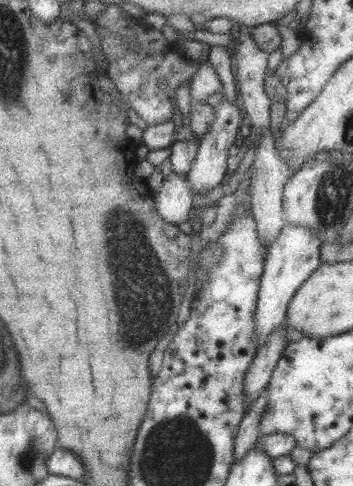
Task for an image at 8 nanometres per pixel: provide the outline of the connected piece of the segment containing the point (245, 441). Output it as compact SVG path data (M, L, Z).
M266 393L258 394L256 400L248 406L248 410L242 416L242 420L238 425L238 431L236 437L234 437L234 449L232 449L232 456L234 456L234 462L238 462L252 446L256 444L258 437L260 436L258 425L260 422L260 413L266 407Z

